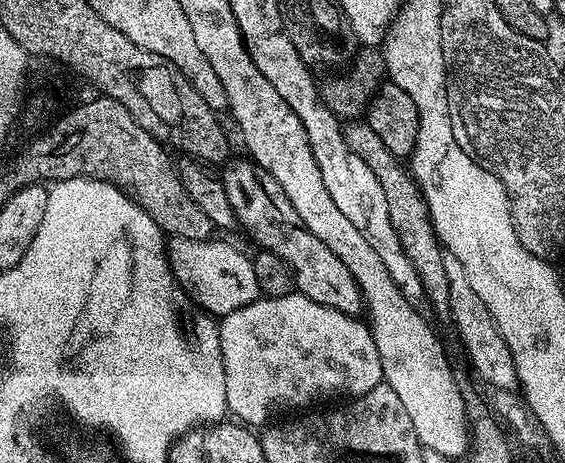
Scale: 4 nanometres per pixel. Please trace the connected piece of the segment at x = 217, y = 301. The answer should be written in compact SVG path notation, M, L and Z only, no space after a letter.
M179 235L168 236L166 258L177 287L181 291L183 289L201 307L201 311L221 318L233 310L250 305L252 301L259 299L261 292L256 281L253 259L230 243L218 239L207 241L180 238Z

